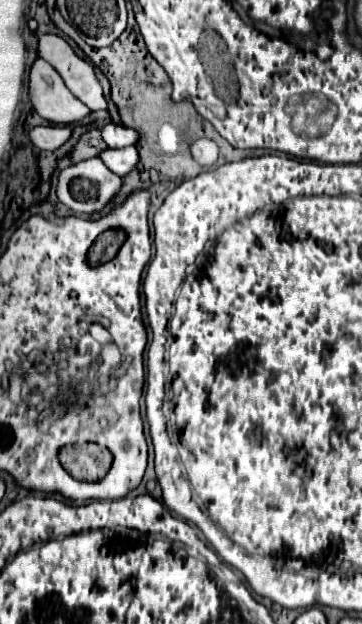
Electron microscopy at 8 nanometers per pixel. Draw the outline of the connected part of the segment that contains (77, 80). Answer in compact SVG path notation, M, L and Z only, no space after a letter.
M41 34L37 54L59 72L75 98L79 98L91 110L107 110L107 100L95 78L93 66L81 60L63 38L55 34Z

